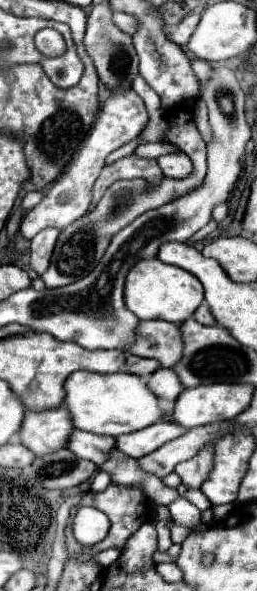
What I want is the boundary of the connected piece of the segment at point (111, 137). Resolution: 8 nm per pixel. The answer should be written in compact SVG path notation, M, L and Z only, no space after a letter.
M133 90L109 96L109 100L103 104L103 110L101 110L99 118L95 120L91 132L87 134L85 142L79 148L79 152L73 156L71 164L65 168L63 176L59 176L59 180L55 180L55 184L49 186L45 198L33 210L29 210L25 214L25 218L21 220L21 234L25 238L33 238L43 228L63 230L67 224L81 218L87 212L89 204L91 204L93 184L95 184L97 176L101 174L101 170L105 166L105 158L113 150L117 150L119 146L127 144L137 134L141 134L143 128L147 126L147 120L149 120L149 116L147 116L145 104Z

